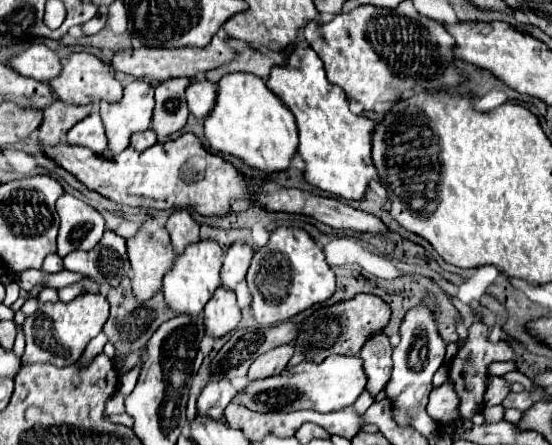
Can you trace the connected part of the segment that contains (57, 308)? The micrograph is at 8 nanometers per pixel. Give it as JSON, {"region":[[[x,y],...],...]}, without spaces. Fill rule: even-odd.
{"region":[[[80,294],[70,302],[44,302],[40,308],[26,318],[24,336],[26,352],[22,362],[50,362],[58,368],[74,364],[90,338],[98,334],[108,318],[108,300],[102,294]]]}

